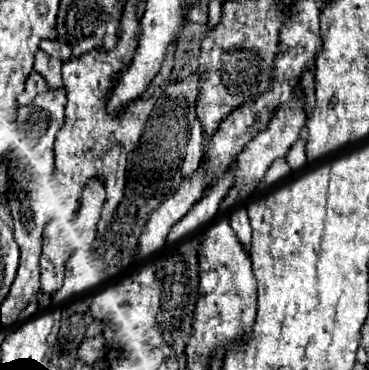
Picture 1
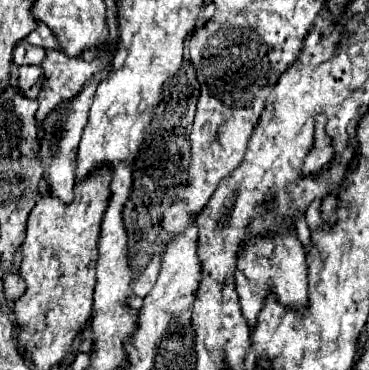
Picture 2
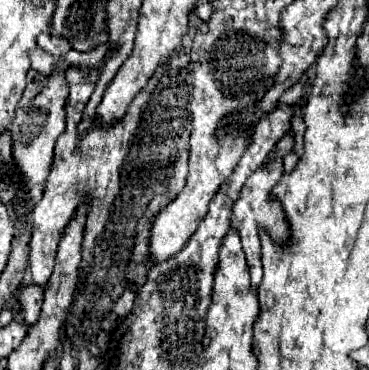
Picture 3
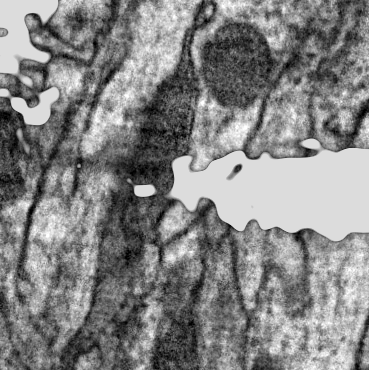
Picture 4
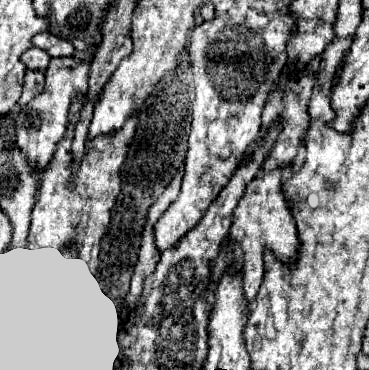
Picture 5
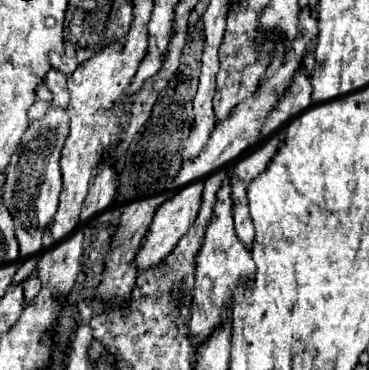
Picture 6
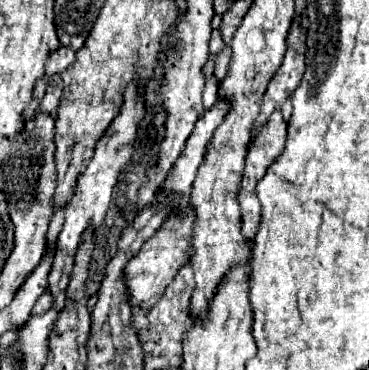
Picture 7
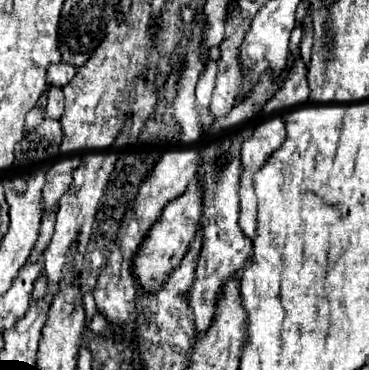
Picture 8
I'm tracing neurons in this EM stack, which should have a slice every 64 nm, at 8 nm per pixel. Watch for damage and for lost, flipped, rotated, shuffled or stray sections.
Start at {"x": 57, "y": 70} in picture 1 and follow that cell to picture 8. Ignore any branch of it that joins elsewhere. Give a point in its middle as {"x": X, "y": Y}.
{"x": 55, "y": 109}

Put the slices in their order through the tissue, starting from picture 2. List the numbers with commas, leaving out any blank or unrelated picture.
2, 4, 5, 3, 1, 6, 8, 7

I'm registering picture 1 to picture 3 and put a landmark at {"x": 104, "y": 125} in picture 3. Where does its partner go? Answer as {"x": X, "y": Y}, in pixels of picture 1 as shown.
{"x": 107, "y": 132}

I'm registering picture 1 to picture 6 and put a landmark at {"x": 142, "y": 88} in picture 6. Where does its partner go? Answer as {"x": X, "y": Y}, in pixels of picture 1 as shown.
{"x": 140, "y": 86}

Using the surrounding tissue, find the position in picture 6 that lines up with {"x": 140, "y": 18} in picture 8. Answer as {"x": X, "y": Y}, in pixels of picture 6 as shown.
{"x": 146, "y": 16}

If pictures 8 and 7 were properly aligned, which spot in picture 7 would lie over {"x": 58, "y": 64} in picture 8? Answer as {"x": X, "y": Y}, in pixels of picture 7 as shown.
{"x": 56, "y": 48}

